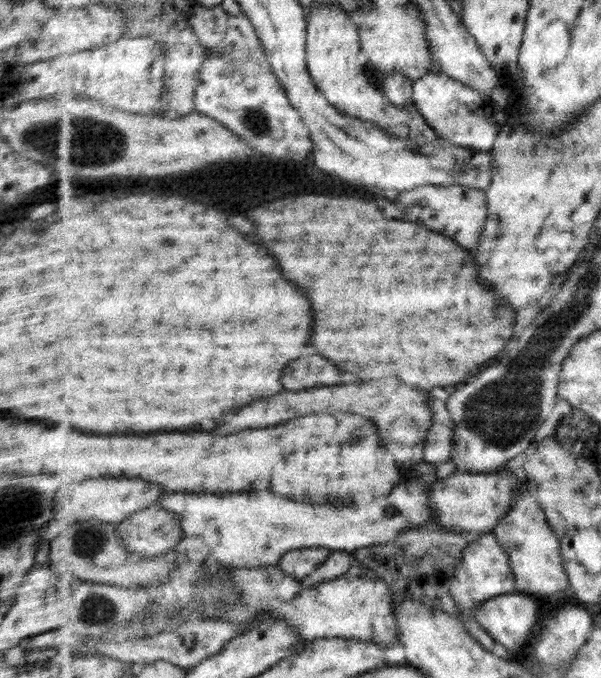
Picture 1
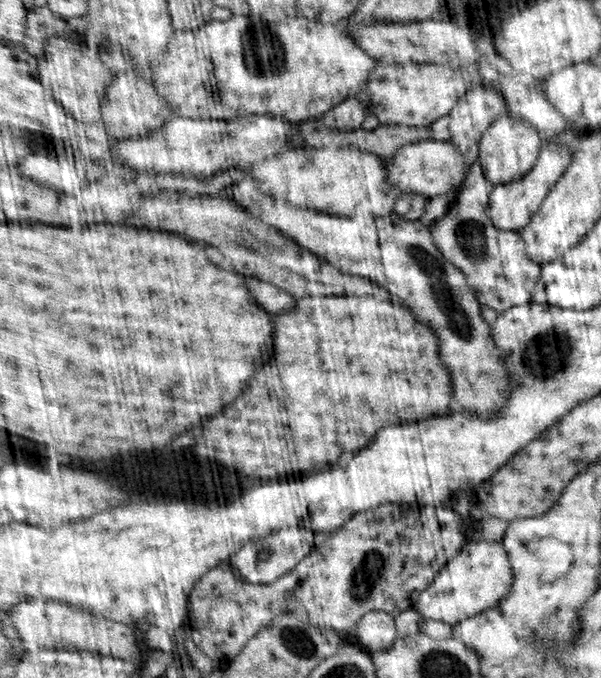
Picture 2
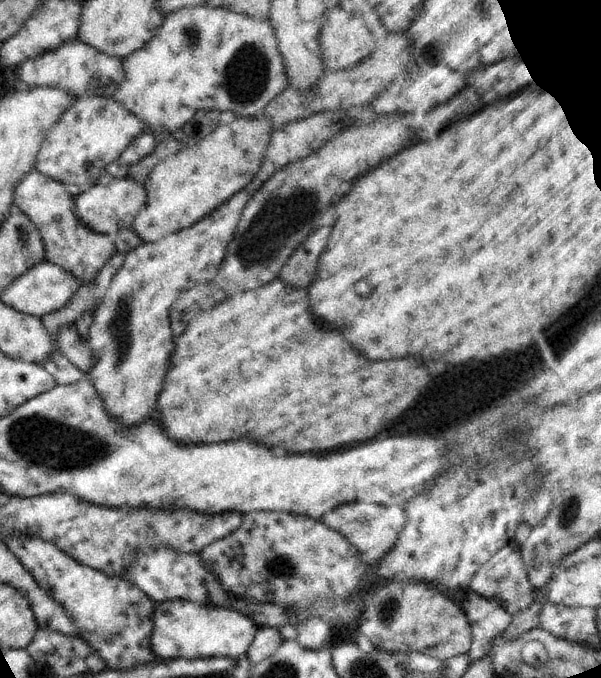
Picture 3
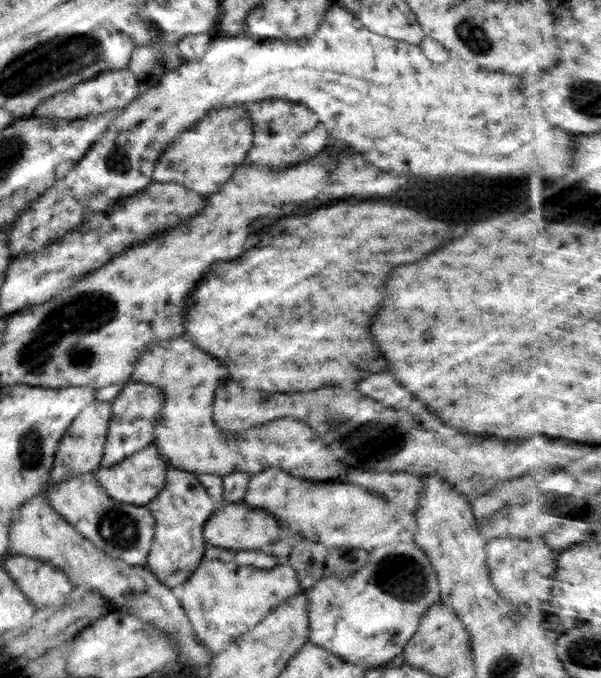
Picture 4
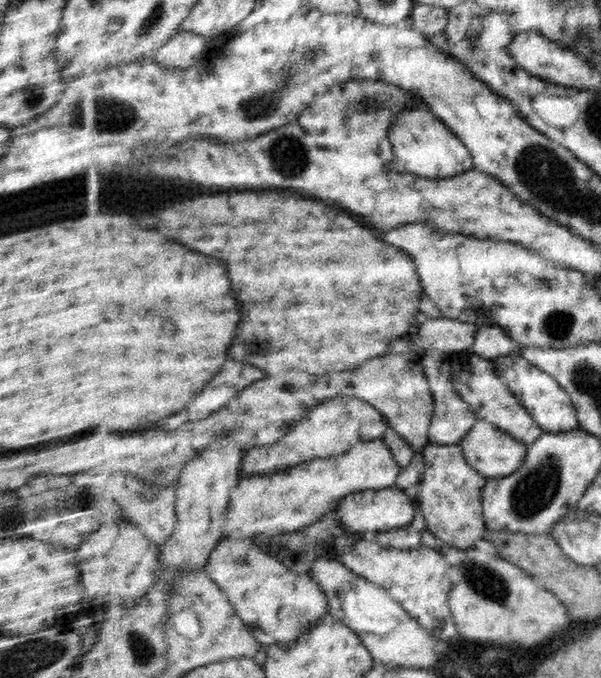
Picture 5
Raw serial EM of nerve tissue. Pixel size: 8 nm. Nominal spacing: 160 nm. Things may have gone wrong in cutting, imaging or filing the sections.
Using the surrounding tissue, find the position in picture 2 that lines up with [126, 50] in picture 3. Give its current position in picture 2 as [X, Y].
[324, 24]

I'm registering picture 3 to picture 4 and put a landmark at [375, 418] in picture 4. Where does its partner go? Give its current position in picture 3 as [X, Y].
[298, 227]

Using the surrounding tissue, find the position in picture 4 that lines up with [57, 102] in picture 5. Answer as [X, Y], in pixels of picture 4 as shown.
[566, 108]

